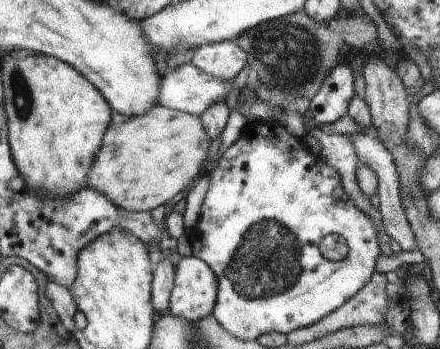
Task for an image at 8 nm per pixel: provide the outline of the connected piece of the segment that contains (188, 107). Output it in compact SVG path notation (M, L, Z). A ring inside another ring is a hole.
M193 63L171 69L163 79L160 104L200 117L203 117L204 112L212 105L219 103L227 105L227 99L234 91L234 81L222 81L218 77L210 77Z

